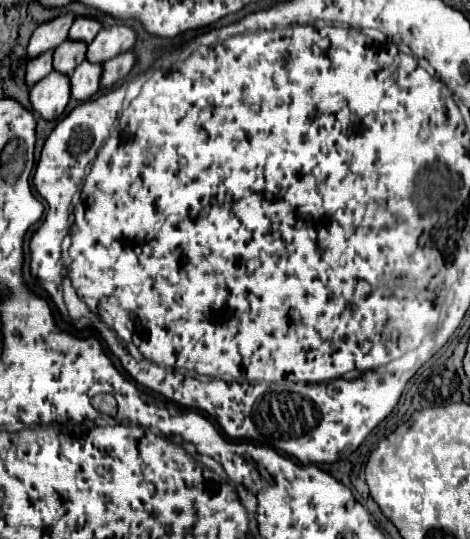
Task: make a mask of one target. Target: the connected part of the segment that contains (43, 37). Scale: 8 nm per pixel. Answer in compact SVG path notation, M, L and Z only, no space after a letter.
M60 16L48 24L42 24L30 38L28 44L28 60L38 58L40 54L58 48L58 44L62 44L68 38L68 30L72 24L72 16Z

